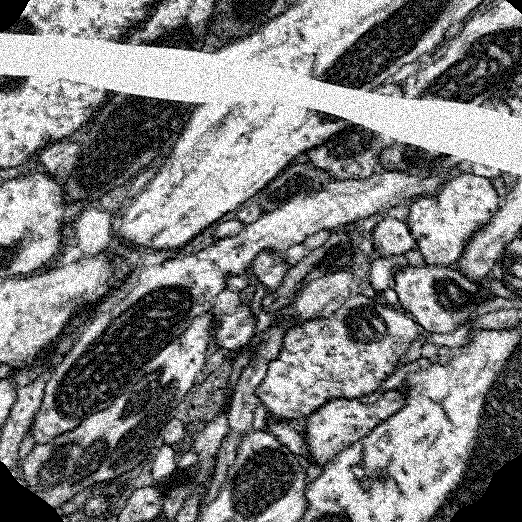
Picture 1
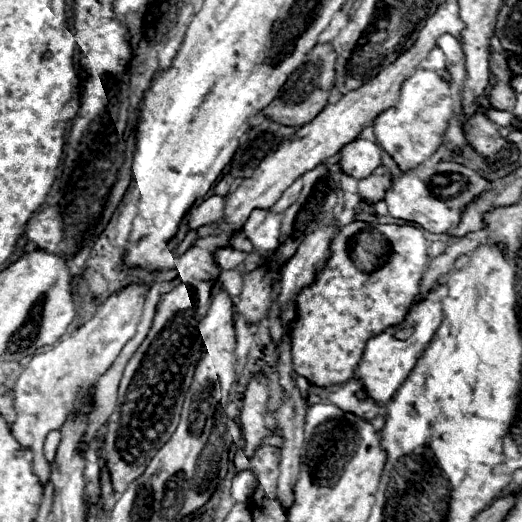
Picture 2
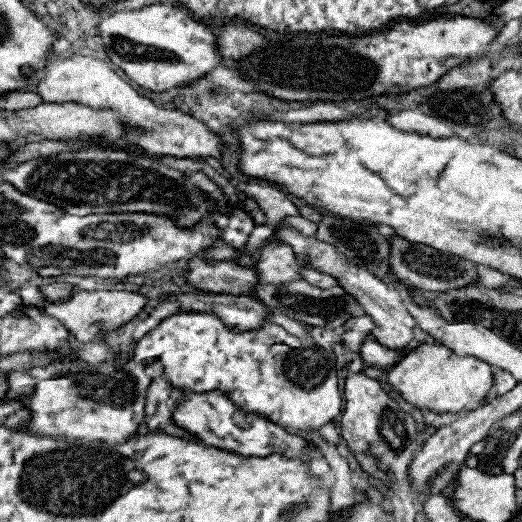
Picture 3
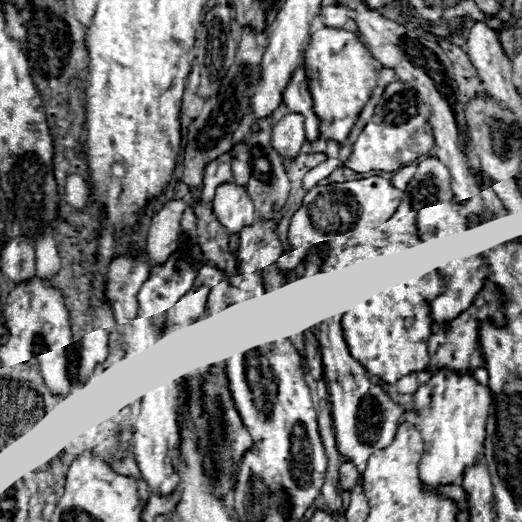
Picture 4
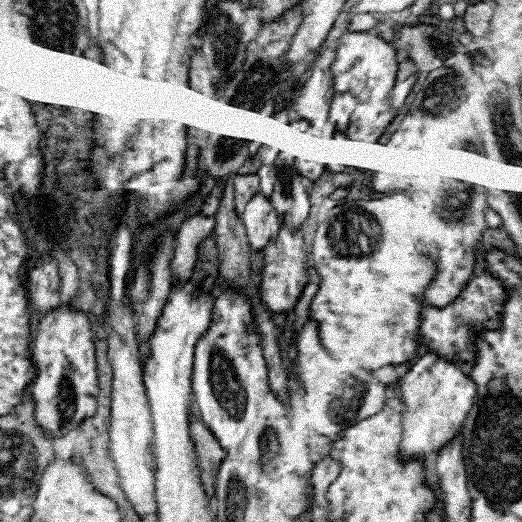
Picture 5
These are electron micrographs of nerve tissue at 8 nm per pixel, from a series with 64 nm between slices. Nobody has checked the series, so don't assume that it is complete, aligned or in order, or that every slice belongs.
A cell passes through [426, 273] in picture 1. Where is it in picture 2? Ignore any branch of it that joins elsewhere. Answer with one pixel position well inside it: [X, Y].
[435, 197]

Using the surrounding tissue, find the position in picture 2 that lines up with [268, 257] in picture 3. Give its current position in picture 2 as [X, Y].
[255, 229]

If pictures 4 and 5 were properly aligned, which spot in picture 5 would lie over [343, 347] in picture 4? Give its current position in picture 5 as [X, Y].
[323, 351]

